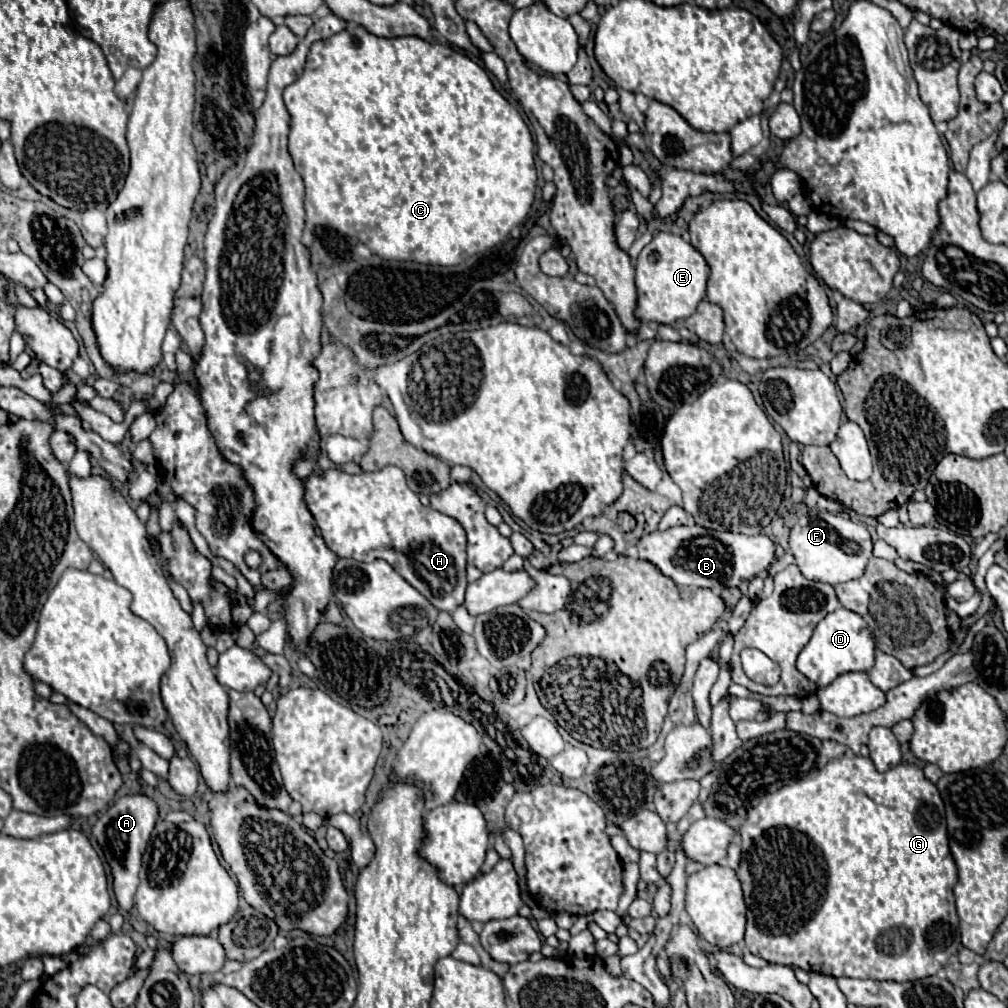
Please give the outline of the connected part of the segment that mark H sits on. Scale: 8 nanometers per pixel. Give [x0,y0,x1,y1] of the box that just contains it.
[305,466,467,612]

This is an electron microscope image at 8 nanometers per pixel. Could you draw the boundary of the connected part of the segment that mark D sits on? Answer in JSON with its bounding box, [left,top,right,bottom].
[797,608,875,688]

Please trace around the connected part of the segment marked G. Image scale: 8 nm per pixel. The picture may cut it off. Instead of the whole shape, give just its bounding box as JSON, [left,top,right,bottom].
[737,756,961,982]

